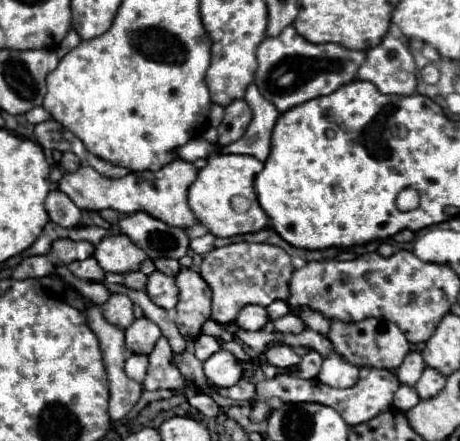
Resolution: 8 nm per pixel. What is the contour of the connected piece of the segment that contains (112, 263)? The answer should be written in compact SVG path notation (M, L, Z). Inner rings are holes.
M115 234L115 236L105 236L97 246L93 254L99 262L99 266L105 272L133 272L139 270L141 262L147 258L139 246L135 246L125 234Z

